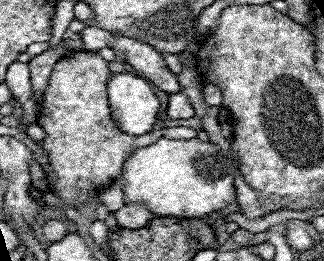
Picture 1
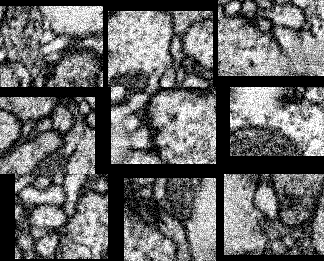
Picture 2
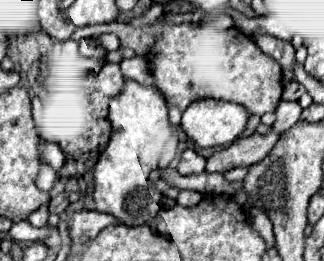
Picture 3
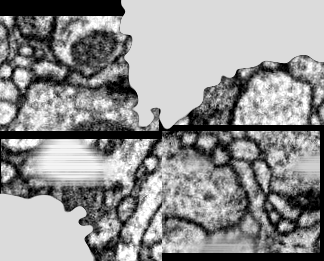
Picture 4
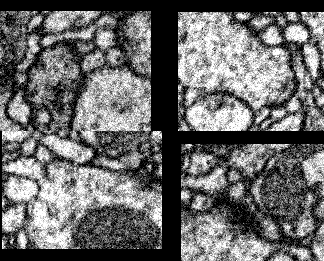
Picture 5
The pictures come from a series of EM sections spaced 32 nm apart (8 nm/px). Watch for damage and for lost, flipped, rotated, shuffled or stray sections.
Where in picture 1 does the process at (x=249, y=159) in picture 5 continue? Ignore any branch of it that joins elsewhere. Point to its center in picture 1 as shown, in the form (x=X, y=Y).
(x=145, y=59)

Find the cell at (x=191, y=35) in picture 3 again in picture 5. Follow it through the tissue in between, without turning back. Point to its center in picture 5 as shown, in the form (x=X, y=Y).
(x=203, y=47)

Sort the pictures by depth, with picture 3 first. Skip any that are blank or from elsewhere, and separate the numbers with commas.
3, 1, 2, 4, 5

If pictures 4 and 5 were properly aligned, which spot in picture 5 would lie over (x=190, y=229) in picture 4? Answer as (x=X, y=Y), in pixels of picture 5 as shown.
(x=235, y=107)

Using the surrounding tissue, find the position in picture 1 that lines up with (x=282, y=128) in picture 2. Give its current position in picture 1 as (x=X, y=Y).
(x=258, y=111)

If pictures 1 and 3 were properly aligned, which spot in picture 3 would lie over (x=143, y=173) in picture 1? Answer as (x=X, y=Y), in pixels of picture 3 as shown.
(x=144, y=104)

